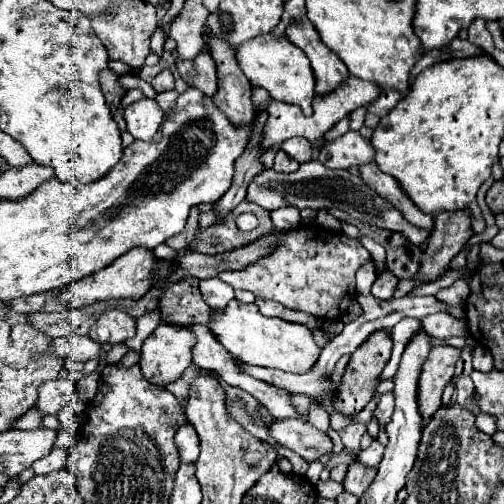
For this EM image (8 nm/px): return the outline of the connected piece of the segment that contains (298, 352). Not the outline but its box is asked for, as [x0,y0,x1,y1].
[207,300,321,374]

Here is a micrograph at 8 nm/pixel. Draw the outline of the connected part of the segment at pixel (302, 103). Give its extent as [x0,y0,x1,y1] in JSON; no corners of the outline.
[237,34,315,116]

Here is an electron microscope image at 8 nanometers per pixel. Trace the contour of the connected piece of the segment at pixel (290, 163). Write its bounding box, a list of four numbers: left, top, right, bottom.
[273,150,297,172]

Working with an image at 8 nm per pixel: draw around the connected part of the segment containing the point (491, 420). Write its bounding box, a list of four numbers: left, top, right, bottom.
[475,412,497,435]

